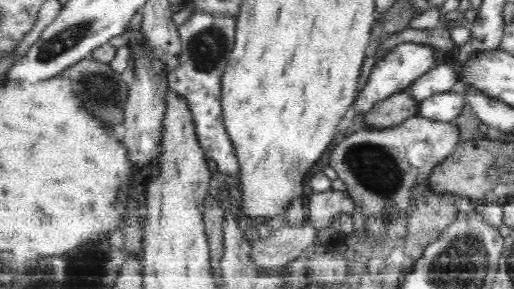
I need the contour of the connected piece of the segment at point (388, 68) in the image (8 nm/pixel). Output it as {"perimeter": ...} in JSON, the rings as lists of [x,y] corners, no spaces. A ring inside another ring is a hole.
{"perimeter":[[[407,42],[393,48],[387,55],[383,56],[376,66],[368,72],[370,76],[367,85],[361,85],[361,90],[354,101],[354,108],[358,113],[367,113],[380,100],[389,98],[392,94],[405,91],[412,86],[412,83],[432,70],[440,59],[440,53],[430,46]]]}

